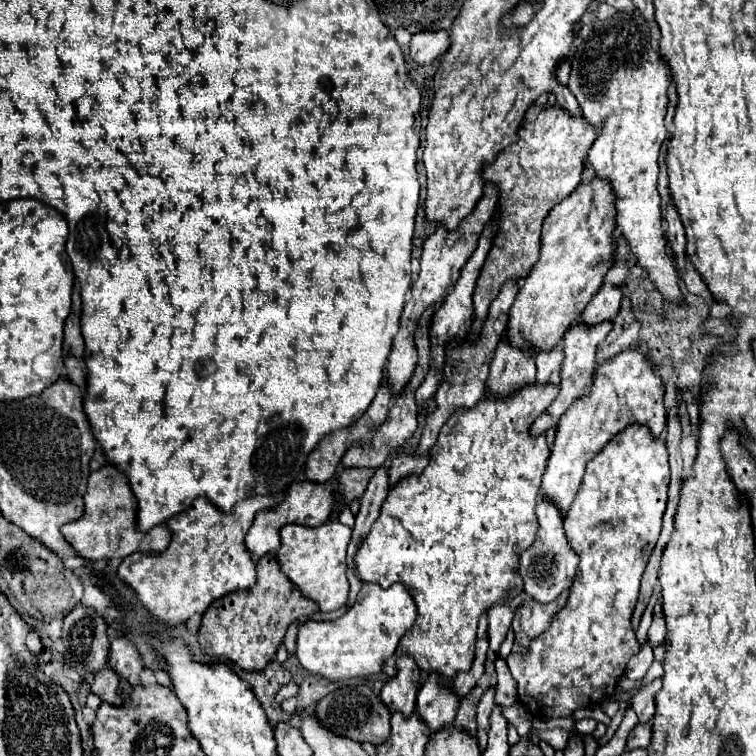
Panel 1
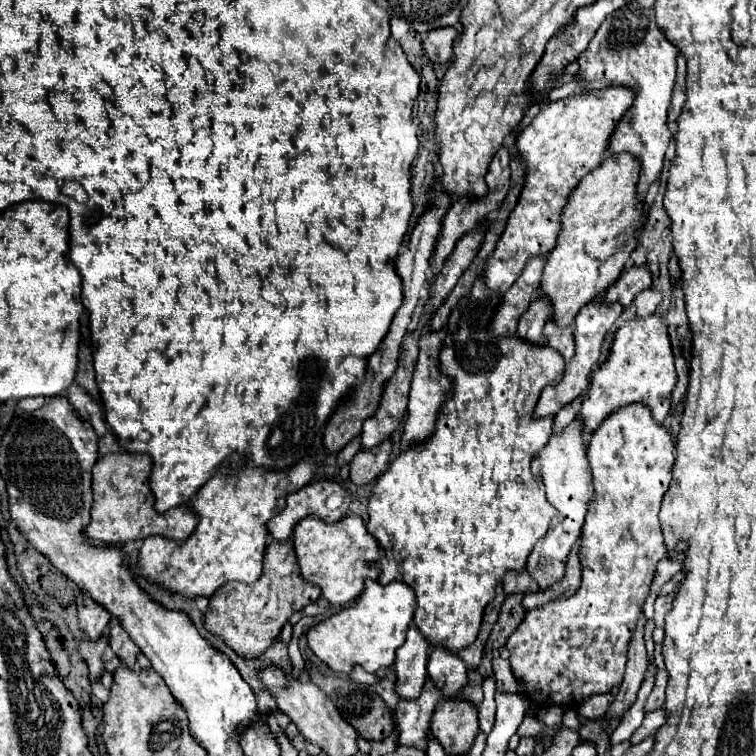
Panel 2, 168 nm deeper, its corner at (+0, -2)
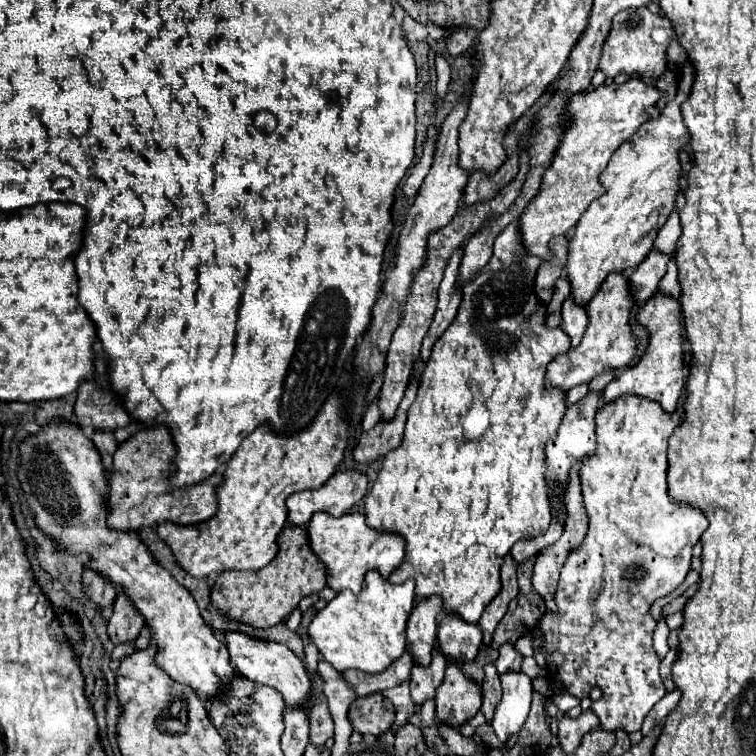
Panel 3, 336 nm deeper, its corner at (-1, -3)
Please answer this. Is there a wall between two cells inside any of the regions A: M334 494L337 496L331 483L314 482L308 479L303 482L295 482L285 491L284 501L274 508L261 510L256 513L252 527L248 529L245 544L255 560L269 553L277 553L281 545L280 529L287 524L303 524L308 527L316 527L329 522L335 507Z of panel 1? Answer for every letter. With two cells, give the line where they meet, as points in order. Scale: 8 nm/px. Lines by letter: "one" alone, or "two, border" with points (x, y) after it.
A: one

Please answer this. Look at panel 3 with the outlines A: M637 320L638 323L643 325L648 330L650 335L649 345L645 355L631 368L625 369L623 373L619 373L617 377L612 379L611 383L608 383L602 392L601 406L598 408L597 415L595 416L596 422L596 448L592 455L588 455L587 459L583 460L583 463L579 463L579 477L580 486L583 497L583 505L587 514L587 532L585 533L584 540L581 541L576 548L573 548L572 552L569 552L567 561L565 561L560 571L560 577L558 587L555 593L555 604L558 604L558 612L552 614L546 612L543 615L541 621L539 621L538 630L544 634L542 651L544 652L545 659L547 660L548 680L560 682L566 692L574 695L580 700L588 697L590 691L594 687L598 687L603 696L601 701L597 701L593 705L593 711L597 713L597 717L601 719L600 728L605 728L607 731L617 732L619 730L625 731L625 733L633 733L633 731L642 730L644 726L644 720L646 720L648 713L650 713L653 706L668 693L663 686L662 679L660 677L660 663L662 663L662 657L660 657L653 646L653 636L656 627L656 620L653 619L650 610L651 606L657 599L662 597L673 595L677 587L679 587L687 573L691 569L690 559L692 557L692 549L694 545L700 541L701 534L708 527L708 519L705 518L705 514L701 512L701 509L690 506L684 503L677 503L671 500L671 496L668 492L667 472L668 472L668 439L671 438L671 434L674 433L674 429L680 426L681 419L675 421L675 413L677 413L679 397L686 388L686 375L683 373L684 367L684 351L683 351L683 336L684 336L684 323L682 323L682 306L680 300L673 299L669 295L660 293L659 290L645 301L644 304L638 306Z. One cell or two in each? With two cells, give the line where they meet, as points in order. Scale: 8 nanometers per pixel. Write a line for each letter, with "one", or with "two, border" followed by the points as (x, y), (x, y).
A: two, border (601, 403), (610, 403), (622, 395), (638, 395), (656, 401), (667, 412), (674, 415)

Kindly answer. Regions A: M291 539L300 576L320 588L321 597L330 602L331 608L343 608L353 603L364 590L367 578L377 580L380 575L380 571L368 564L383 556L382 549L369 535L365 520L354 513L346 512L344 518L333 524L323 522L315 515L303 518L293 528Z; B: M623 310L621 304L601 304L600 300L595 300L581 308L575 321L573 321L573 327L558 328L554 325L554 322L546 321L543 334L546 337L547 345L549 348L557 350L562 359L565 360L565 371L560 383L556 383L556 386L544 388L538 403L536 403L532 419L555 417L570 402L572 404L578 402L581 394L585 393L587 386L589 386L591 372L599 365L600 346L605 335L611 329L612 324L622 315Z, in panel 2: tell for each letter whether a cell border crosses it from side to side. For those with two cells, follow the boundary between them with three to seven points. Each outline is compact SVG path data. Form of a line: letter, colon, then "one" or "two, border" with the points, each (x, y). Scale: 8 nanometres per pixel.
A: one
B: two, border (573, 327), (574, 352), (565, 363)

